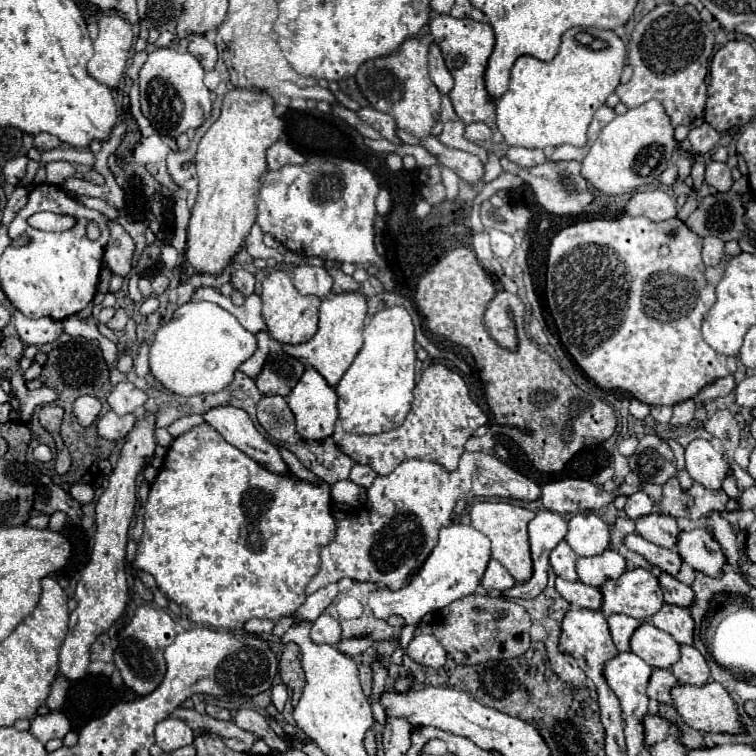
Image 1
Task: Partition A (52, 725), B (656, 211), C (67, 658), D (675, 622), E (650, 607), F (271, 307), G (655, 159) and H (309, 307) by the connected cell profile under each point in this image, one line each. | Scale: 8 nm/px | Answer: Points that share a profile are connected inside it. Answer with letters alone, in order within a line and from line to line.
A
B
C
D
E
F H
G

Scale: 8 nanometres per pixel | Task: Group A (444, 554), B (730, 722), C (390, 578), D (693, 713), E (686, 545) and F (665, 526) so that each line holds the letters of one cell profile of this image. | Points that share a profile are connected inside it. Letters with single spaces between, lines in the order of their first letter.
A
B D
C
E
F

